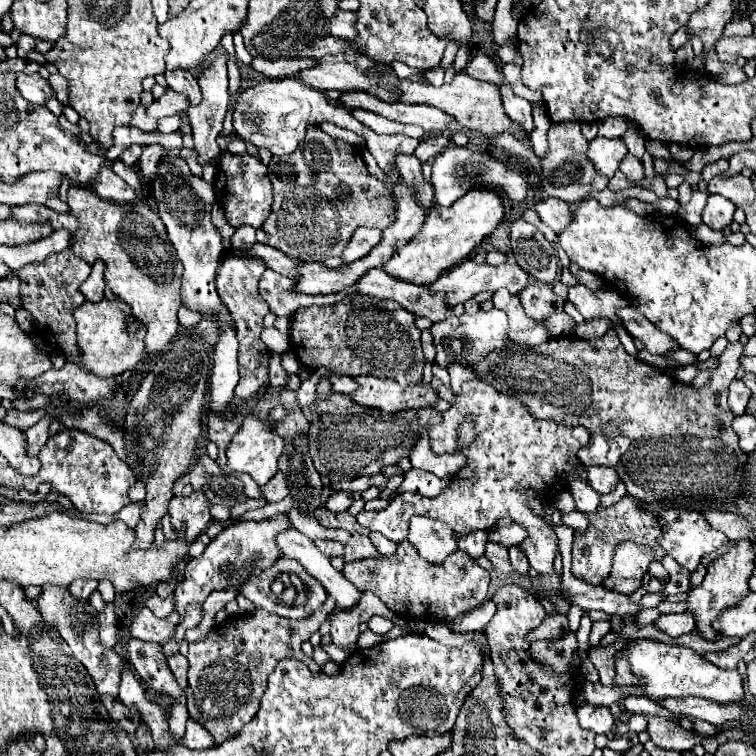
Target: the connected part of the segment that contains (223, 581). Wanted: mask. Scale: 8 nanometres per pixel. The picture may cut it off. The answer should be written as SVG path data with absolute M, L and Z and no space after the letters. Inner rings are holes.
M277 514L269 520L261 522L241 522L241 524L231 524L227 526L211 544L207 550L191 558L185 566L183 580L175 588L175 600L177 600L177 612L183 616L187 604L191 602L203 602L211 592L215 590L227 590L227 588L237 588L239 582L249 580L253 574L257 576L259 572L267 570L275 560L283 558L275 544L275 536L283 532L283 528L289 528L289 516L287 514Z

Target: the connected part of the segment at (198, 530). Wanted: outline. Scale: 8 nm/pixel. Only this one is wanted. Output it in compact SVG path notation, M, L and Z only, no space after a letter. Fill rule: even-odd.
M193 492L191 496L173 496L169 502L169 516L171 526L177 536L183 536L183 540L193 542L199 534L203 534L209 524L209 500L203 492Z

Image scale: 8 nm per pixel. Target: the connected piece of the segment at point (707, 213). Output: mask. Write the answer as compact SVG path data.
M711 194L707 200L707 206L703 210L703 224L707 224L713 230L723 230L731 224L735 212L735 204L719 194Z

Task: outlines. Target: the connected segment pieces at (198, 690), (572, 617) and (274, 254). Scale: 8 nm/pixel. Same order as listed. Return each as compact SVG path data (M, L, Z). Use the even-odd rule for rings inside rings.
M331 596L309 618L289 620L277 614L269 614L265 610L257 610L255 614L235 616L229 622L215 626L205 638L189 644L189 686L185 690L189 716L199 722L213 736L215 744L229 740L239 734L243 724L251 722L259 710L259 700L267 688L267 678L275 670L275 664L283 658L303 660L311 672L319 672L321 668L313 662L313 658L305 656L301 644L311 638L315 630L327 620L327 616L335 610L335 600Z
M570 606L570 609L568 610L566 616L569 621L569 629L571 632L576 633L583 615L584 611L580 607Z
M255 242L255 244L245 252L245 256L255 256L255 258L263 260L267 268L271 268L271 270L275 270L275 272L287 276L287 278L293 278L293 276L297 274L295 268L297 268L299 264L303 264L301 260L293 260L293 258L285 256L283 252L271 248L271 246L267 246L267 244L259 244L259 242Z

